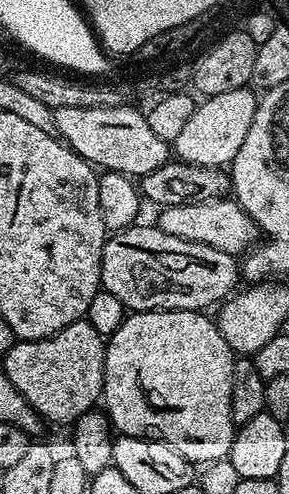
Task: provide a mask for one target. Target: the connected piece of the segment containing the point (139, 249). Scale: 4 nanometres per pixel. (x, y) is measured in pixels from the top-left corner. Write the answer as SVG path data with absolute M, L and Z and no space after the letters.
M159 226L125 228L119 234L112 234L104 241L102 262L100 263L100 287L105 292L114 294L125 309L132 312L199 312L208 307L219 305L233 295L237 287L236 279L242 276L242 268L237 257L226 254L222 250L214 250L214 246L206 246L198 242L190 242L182 238L174 238L174 234L166 234Z

